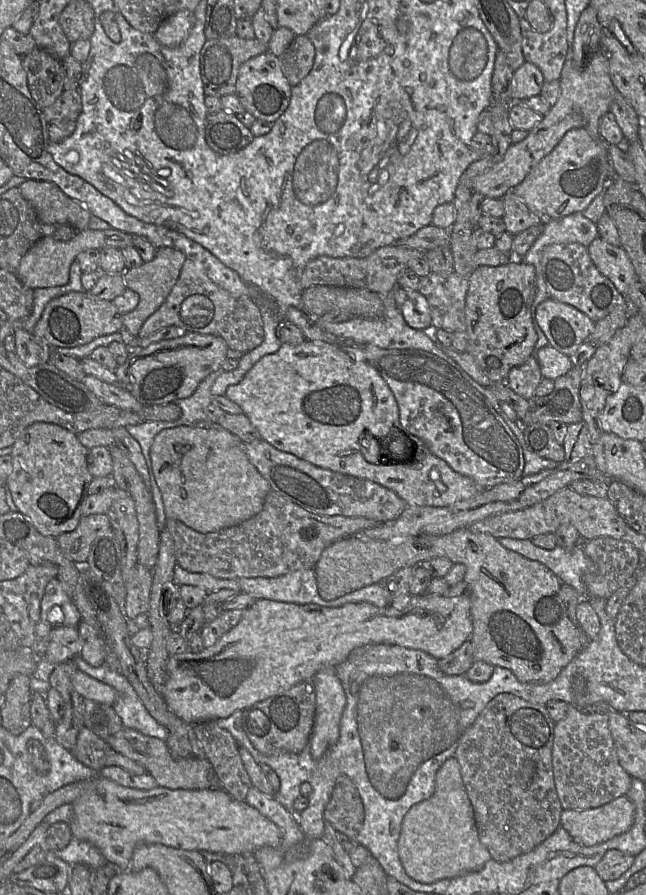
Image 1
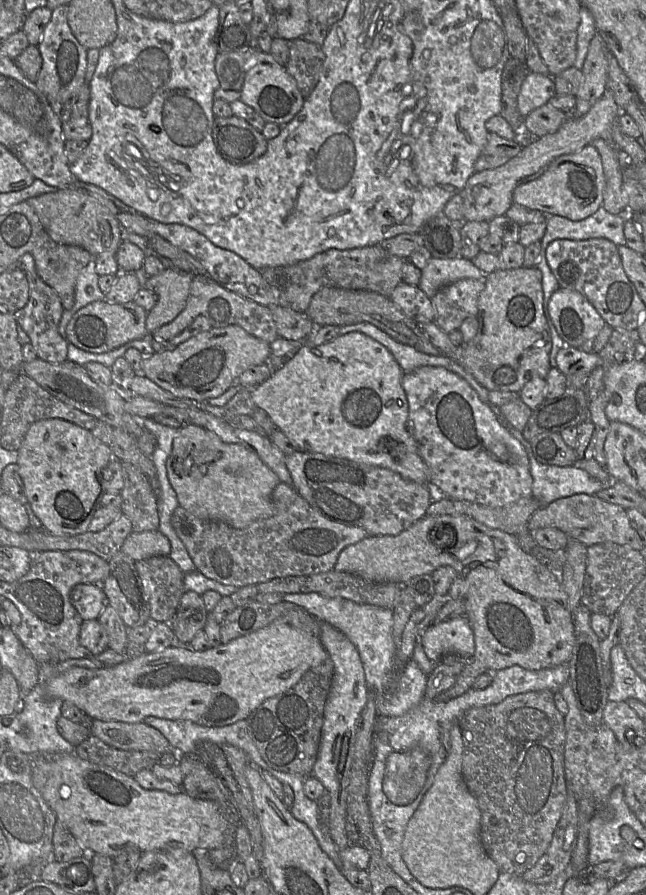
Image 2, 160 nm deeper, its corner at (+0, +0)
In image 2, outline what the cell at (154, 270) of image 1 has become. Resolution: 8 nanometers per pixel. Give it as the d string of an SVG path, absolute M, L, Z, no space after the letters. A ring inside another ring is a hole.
M165 268L161 273L148 277L143 288L153 290L157 295L156 305L148 311L146 328L148 333L174 320L185 308L193 274L175 268Z

